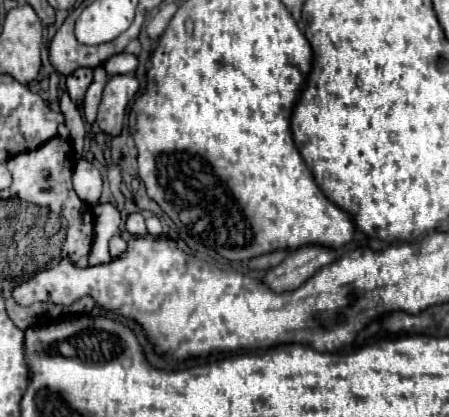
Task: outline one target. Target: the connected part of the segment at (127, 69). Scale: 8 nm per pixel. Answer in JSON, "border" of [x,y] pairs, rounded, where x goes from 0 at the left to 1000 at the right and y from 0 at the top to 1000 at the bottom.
{"border":[[[263,127],[232,151],[232,165],[241,180],[272,180],[272,175],[294,175],[303,156],[307,156],[307,141],[298,132]]]}

